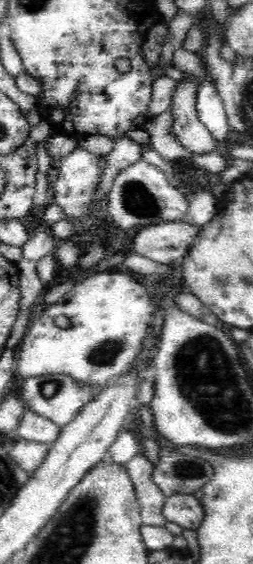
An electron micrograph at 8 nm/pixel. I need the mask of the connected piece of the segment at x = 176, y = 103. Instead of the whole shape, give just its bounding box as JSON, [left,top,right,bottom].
[172,76,232,155]

